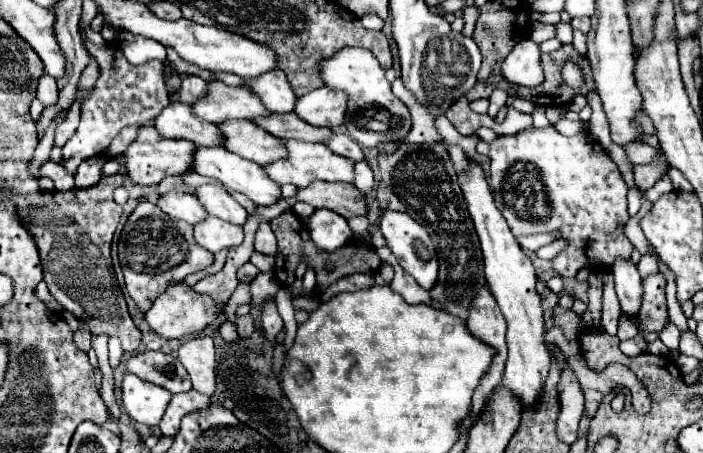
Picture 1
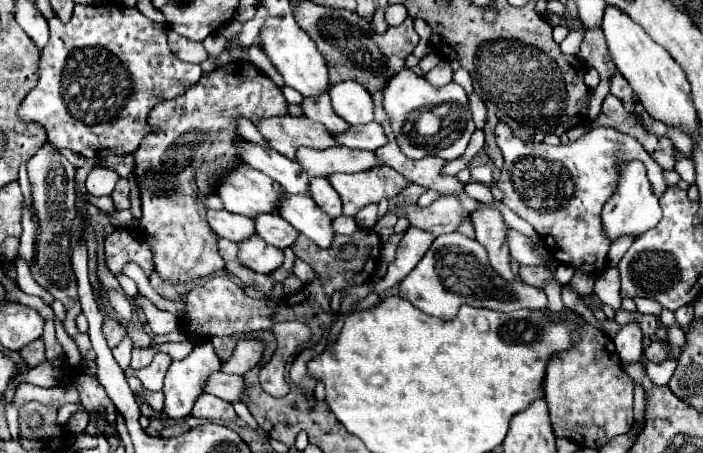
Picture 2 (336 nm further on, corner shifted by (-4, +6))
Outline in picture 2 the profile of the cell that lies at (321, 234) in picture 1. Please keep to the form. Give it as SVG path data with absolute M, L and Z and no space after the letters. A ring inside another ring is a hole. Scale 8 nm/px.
M313 178L311 184L309 184L309 190L311 190L311 196L313 200L317 202L317 206L329 214L329 218L339 218L343 214L343 208L341 208L341 198L339 194L331 188L331 184L327 182L327 178Z

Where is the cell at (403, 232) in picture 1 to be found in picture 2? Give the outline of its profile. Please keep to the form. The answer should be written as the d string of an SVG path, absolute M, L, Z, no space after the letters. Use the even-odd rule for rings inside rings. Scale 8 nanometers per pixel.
M457 232L437 236L431 242L421 262L401 280L399 296L403 300L409 300L419 310L443 320L451 320L461 304L497 312L513 312L519 308L535 310L547 306L547 296L543 290L527 286L523 282L505 282L503 278L499 278L489 266L485 248L479 246L477 240L471 240Z

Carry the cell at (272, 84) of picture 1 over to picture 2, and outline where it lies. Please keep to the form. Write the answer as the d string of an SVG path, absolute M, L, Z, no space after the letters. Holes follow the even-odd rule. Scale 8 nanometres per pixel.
M323 92L315 98L303 98L301 102L301 110L307 118L315 120L315 122L321 122L329 132L333 134L339 134L339 132L345 132L349 128L347 122L343 122L343 118L339 118L333 108L331 108L331 102L329 102L329 94Z

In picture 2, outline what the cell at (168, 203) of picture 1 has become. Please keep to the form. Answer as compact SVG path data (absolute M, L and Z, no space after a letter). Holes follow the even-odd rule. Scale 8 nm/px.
M207 210L207 222L211 230L231 242L239 242L251 234L255 234L253 220L247 216L231 214L227 210Z

